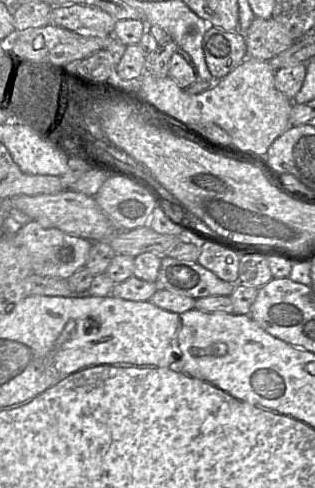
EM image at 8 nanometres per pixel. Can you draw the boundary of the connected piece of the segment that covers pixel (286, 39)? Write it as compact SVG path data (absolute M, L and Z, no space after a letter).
M255 17L244 35L247 58L268 62L295 42L292 34L272 18Z

